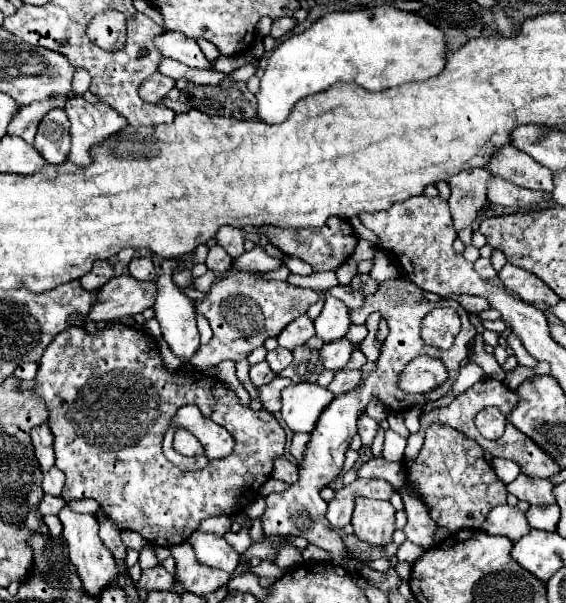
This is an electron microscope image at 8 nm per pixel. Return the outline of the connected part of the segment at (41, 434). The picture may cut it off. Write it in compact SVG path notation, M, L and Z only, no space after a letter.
M47 424L35 426L31 430L31 438L33 438L33 446L35 446L35 456L41 464L43 472L49 472L55 466L55 456L53 456L53 436Z

